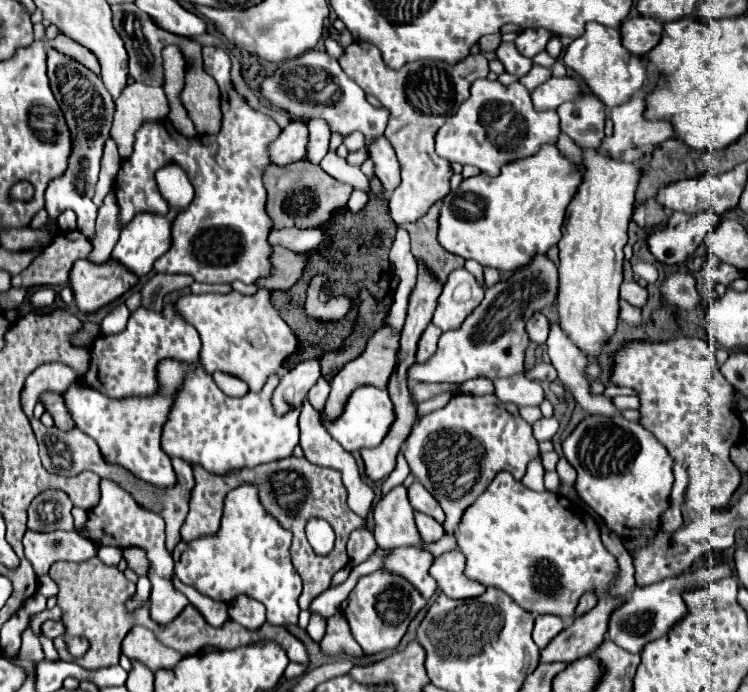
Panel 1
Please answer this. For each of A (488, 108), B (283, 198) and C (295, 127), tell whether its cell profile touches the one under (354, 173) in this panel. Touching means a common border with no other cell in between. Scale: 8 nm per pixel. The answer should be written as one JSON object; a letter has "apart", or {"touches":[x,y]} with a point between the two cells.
{"A":"apart","B":{"touches":[335,177]},"C":"apart"}

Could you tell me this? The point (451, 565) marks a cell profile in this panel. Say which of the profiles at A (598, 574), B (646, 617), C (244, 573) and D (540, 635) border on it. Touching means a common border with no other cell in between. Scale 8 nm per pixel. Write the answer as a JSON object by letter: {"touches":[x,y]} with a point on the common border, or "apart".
{"A":{"touches":[465,567]},"B":"apart","C":"apart","D":"apart"}

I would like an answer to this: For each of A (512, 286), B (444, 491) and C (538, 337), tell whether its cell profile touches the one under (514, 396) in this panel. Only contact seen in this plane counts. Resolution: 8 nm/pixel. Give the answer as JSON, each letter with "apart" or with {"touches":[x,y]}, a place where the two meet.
{"A":{"touches":[508,376]},"B":{"touches":[505,401]},"C":"apart"}

